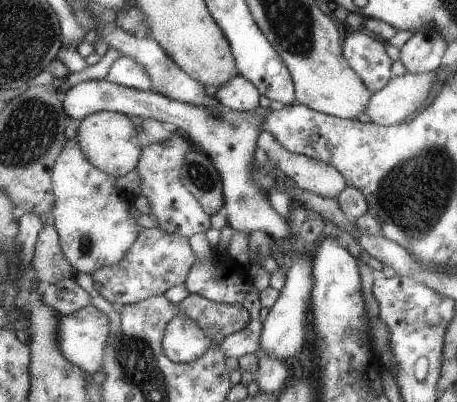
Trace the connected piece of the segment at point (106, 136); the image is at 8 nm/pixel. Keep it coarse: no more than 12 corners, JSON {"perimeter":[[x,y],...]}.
{"perimeter":[[101,111],[75,140],[89,163],[117,179],[142,151],[129,116]]}

